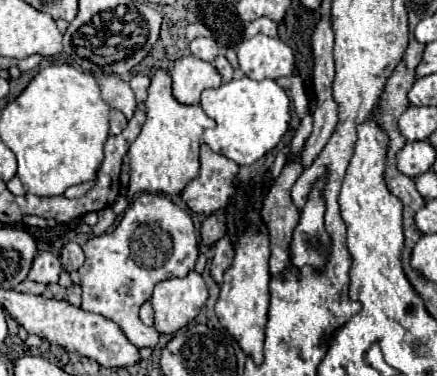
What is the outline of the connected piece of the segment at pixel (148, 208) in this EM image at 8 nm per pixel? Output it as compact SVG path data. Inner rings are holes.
M142 193L126 209L112 233L90 237L82 249L86 253L86 263L78 269L82 309L116 321L136 347L156 347L160 333L140 321L138 309L150 301L156 283L186 277L194 269L198 259L198 235L190 213L166 195Z

